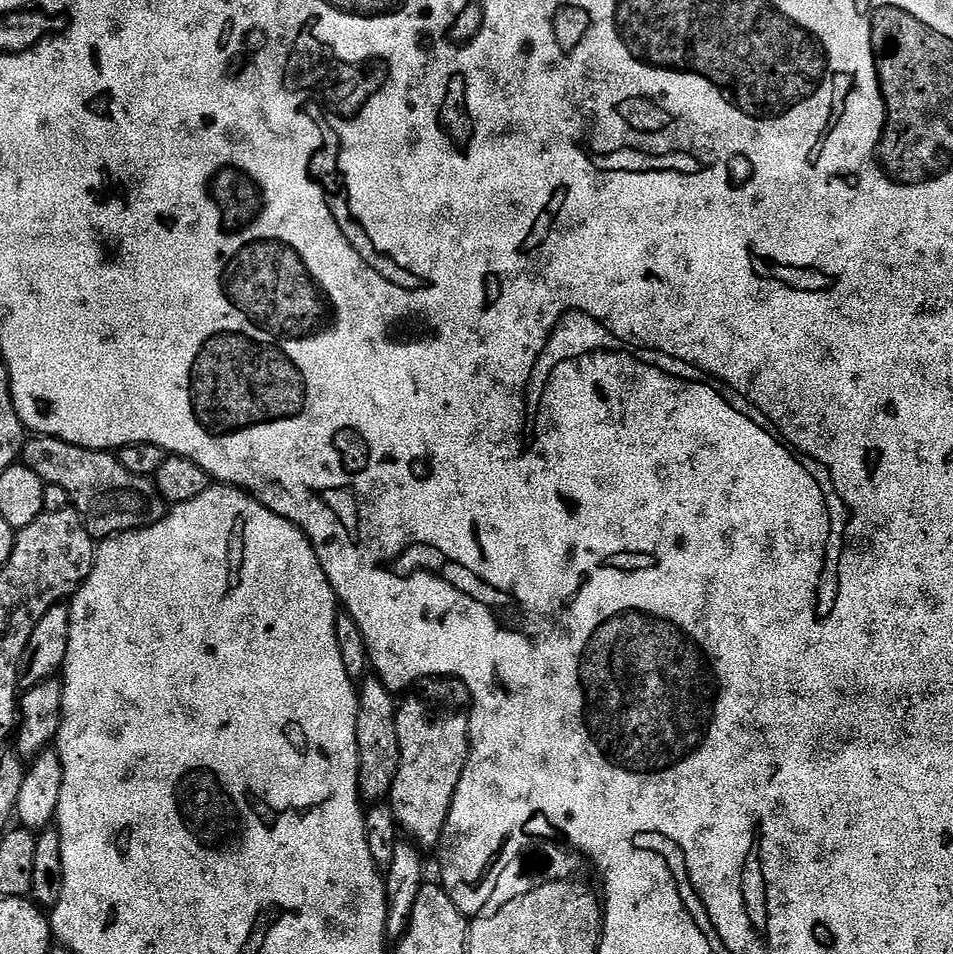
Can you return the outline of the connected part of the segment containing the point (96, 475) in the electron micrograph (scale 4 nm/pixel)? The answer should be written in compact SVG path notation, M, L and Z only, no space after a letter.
M36 434L25 439L22 462L30 470L34 470L34 474L38 474L38 478L42 478L45 484L62 486L62 490L66 490L71 507L75 508L78 515L84 519L86 530L93 538L107 538L117 536L119 532L145 528L166 515L166 502L156 488L155 479L130 474L130 470L126 470L126 466L122 466L119 455L113 454L111 451L74 446L70 442L53 436Z

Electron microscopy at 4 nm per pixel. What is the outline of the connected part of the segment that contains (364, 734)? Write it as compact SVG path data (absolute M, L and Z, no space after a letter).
M365 678L359 681L358 699L360 705L356 733L360 759L360 799L364 802L384 802L389 799L400 761L396 725L398 700L379 678Z

